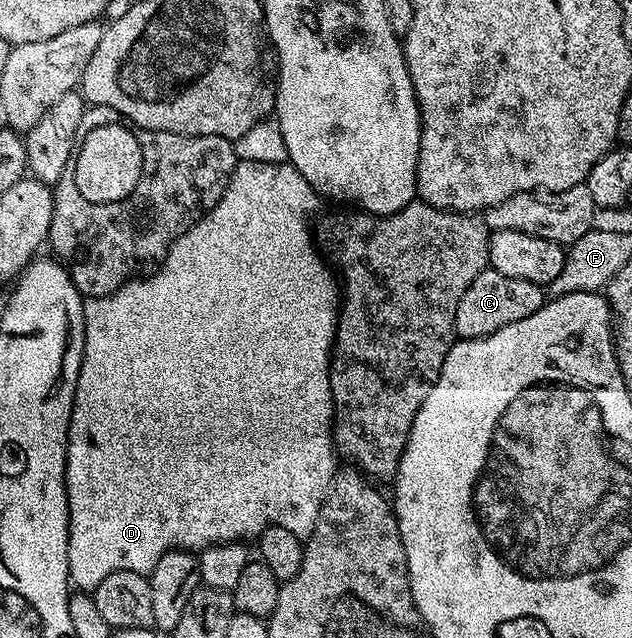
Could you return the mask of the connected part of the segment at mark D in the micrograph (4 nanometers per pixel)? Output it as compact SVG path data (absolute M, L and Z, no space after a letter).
M239 160L239 162L238 162L238 164L237 164L237 166L235 166L235 167L234 167L234 173L233 173L233 174L232 174L232 178L231 178L231 179L230 179L230 181L229 181L229 182L228 182L228 186L227 186L227 187L226 187L226 189L225 189L225 190L224 190L224 194L223 194L223 195L222 195L222 197L221 197L221 198L220 198L220 202L216 202L216 206L212 206L212 210L208 210L208 211L207 211L207 212L205 212L205 214L203 214L203 216L202 216L202 217L200 217L200 218L199 218L199 220L198 220L198 221L197 221L197 222L196 222L196 223L195 223L195 224L194 224L194 225L192 225L192 227L190 227L190 228L189 228L189 230L188 230L188 231L187 231L187 232L185 232L185 233L184 233L184 234L180 234L180 238L176 238L176 242L175 242L175 243L174 243L174 245L173 245L173 246L171 246L171 248L170 248L170 249L169 249L169 250L168 250L168 254L167 254L167 255L166 255L166 261L165 261L165 262L164 262L164 263L163 263L163 264L162 264L162 265L161 265L161 266L160 266L160 267L158 267L158 270L157 270L157 272L155 272L155 273L153 273L153 274L147 274L147 275L145 275L145 276L143 276L143 277L141 277L141 278L135 278L135 279L133 279L133 280L130 280L130 281L128 281L128 283L126 283L126 284L122 284L122 285L121 285L121 286L120 286L120 287L118 287L118 289L116 289L116 290L115 290L115 292L113 292L113 293L112 293L112 294L108 294L108 295L107 295L107 296L92 296L92 297L89 297L89 299L87 299L87 300L86 300L86 301L85 301L85 303L84 303L84 330L85 330L85 331L86 331L86 333L85 333L85 334L84 334L84 354L83 354L83 355L82 355L82 365L81 365L81 366L80 366L80 374L79 374L79 375L78 375L78 381L77 381L77 382L76 382L76 394L75 394L75 395L74 395L74 405L73 405L73 406L72 406L72 418L71 418L71 419L70 419L70 429L69 429L69 430L68 430L68 438L67 438L67 439L66 439L66 493L67 493L67 494L68 494L68 514L69 514L69 515L70 515L70 533L69 533L69 534L68 534L68 570L69 570L69 571L70 571L70 583L71 583L71 585L73 585L73 587L74 587L74 588L75 588L75 589L78 589L78 590L93 590L93 588L95 588L95 587L96 587L96 586L100 586L100 582L104 582L104 578L108 578L108 574L116 574L116 573L117 573L117 572L119 572L119 571L120 571L120 570L132 570L132 571L133 571L133 572L140 572L140 573L143 573L143 574L148 574L148 573L150 573L150 571L152 571L152 569L153 569L153 568L154 568L154 567L155 567L155 566L156 566L156 562L160 562L160 558L161 558L161 557L162 557L162 555L164 555L164 554L165 554L165 553L166 553L166 552L168 552L168 551L170 551L170 549L172 549L172 548L185 548L185 549L187 549L187 550L201 550L201 549L203 549L203 548L210 548L210 547L212 547L212 545L214 545L214 544L232 544L232 543L235 543L235 542L242 542L242 541L246 541L246 542L250 542L250 541L253 541L253 540L254 540L254 539L255 539L255 538L256 538L256 537L257 537L257 536L259 536L259 535L260 535L260 534L261 534L261 532L262 532L262 531L264 531L264 530L265 530L265 528L270 528L270 527L272 527L272 526L273 526L273 525L274 525L274 524L275 524L275 525L276 525L276 526L284 526L284 530L292 530L292 534L296 534L296 535L297 535L297 536L301 536L301 537L303 537L303 538L305 538L305 537L307 537L307 536L309 536L309 535L310 535L310 532L311 532L311 531L312 531L312 529L314 529L314 527L315 527L315 526L316 526L316 518L317 518L317 517L318 517L318 515L319 515L319 514L320 514L320 506L321 506L321 505L322 505L322 503L323 503L323 502L324 502L324 498L325 498L325 497L326 497L326 492L327 492L327 491L328 491L328 490L329 490L329 489L330 489L330 484L331 484L331 482L333 482L333 481L334 481L334 473L335 473L335 471L336 471L336 463L335 463L335 464L334 464L334 460L335 460L335 461L336 461L336 449L335 449L335 446L334 446L334 442L333 442L333 439L332 439L332 429L333 429L333 426L334 426L334 403L333 403L333 402L332 402L332 386L331 386L331 385L330 385L330 354L331 354L331 352L333 352L333 350L334 350L334 335L335 335L335 334L336 334L336 330L337 330L337 329L338 329L338 313L339 313L339 311L340 311L340 284L339 284L339 281L338 281L338 280L337 280L337 279L336 279L336 276L335 276L335 273L334 273L334 272L333 272L333 271L332 271L332 268L331 268L331 265L330 265L330 264L329 264L329 263L327 263L327 261L326 261L326 260L325 260L325 259L324 259L324 256L323 256L323 253L322 253L322 252L321 252L321 251L320 251L320 248L319 248L319 245L318 245L318 244L317 244L317 243L316 243L316 236L315 236L315 233L314 233L314 232L313 232L313 231L312 231L312 228L311 228L311 232L310 232L310 215L312 215L312 214L313 214L313 212L314 212L314 211L316 211L316 210L317 210L317 208L318 208L318 203L320 203L320 197L319 197L319 195L318 195L318 192L317 192L317 191L316 191L316 190L315 190L315 188L314 188L314 187L312 187L312 185L310 185L310 183L308 183L308 182L307 182L307 180L306 180L306 179L304 179L304 178L303 178L303 176L302 176L302 175L301 175L301 174L300 174L300 170L296 170L296 169L295 169L295 168L294 168L294 167L292 167L292 166L291 166L291 164L290 164L290 163L289 163L289 162L287 162L287 163L285 163L285 164L277 164L277 163L276 163L276 162L248 162L248 161L247 161L247 160Z

